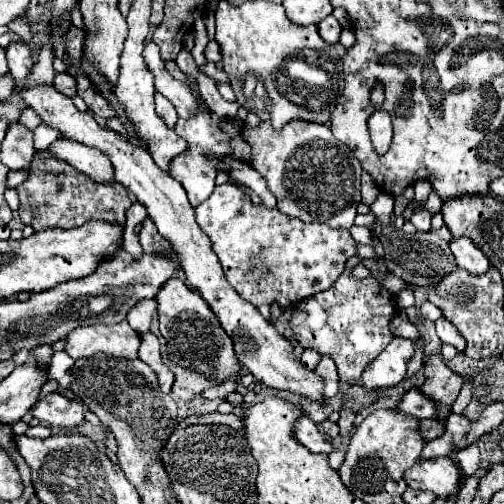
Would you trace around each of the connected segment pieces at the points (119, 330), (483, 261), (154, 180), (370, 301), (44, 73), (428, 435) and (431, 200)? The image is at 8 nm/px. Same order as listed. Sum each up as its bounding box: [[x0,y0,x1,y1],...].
[[65,321,141,359],[451,239,491,275],[19,83,323,403],[289,257,399,437],[35,45,55,83],[419,419,443,441],[415,190,443,216]]

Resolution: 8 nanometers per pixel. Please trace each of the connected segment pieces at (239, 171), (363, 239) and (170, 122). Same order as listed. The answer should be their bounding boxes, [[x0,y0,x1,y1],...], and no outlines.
[[225,157,277,208],[349,225,371,245],[155,93,177,127]]

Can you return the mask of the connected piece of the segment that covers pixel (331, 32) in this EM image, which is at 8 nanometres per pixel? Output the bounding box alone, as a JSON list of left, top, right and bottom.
[319,15,341,43]

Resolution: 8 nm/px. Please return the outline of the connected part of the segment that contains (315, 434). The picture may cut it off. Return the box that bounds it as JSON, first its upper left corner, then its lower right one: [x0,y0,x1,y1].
[295,417,335,455]

